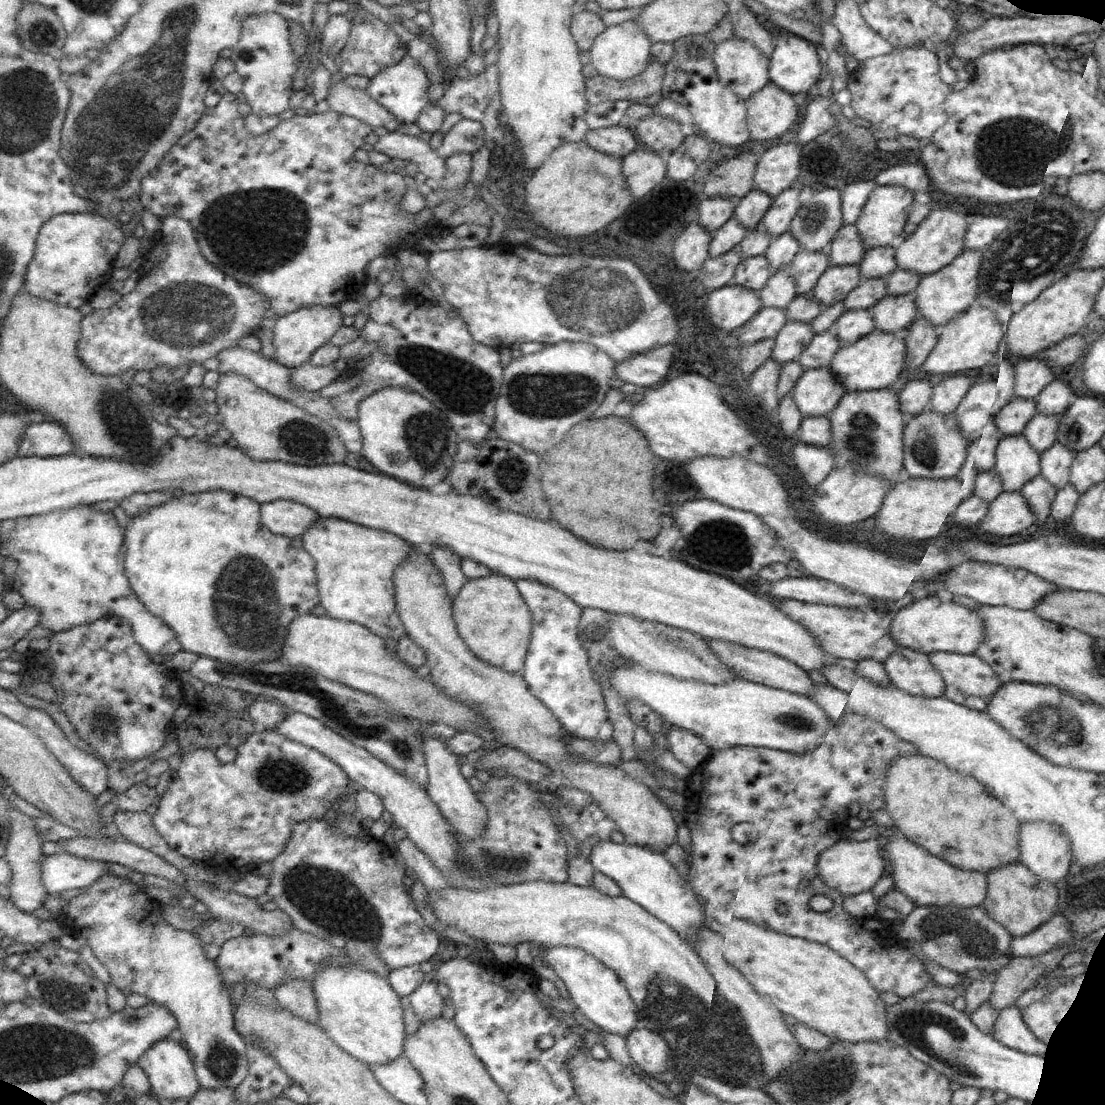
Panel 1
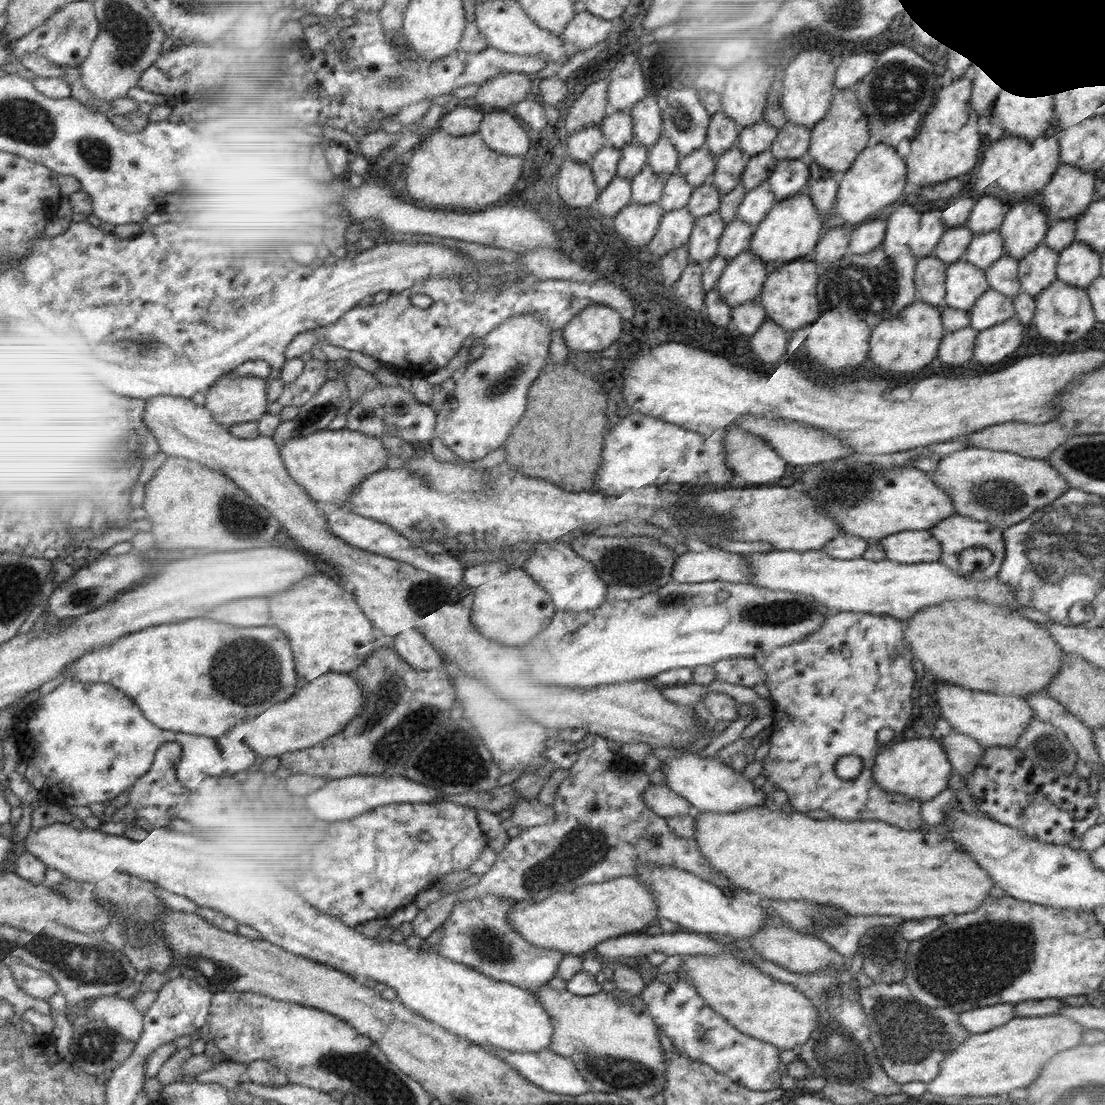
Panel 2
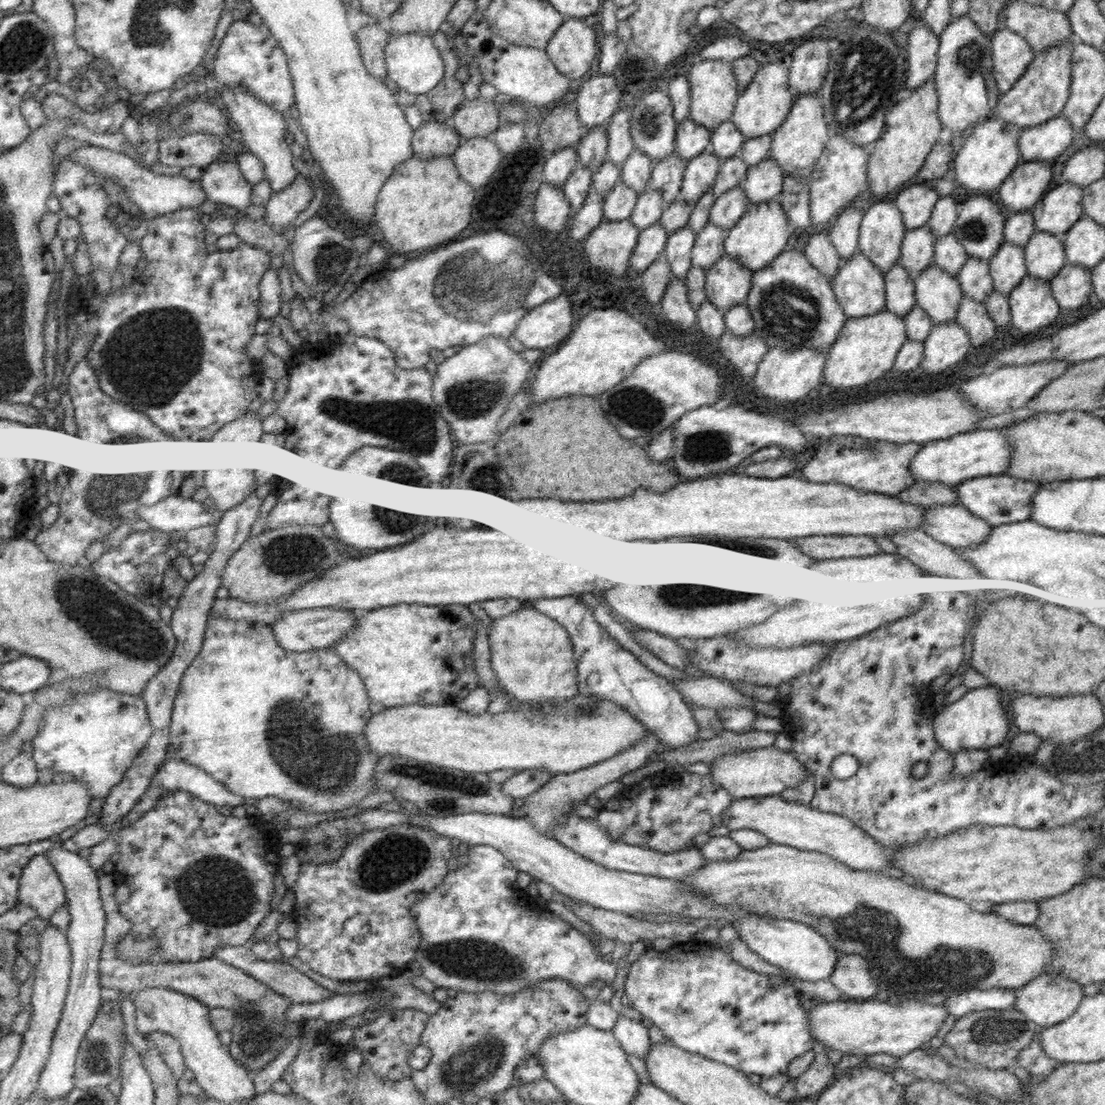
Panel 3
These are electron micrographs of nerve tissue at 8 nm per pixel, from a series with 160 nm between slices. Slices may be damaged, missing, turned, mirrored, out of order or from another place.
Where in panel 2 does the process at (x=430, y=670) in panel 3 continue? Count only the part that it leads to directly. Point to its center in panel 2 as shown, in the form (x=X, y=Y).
(x=328, y=635)

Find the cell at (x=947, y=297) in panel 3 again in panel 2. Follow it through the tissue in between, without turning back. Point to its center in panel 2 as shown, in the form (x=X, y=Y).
(x=964, y=282)

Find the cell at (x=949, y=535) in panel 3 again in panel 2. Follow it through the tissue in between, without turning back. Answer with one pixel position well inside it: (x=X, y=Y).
(x=909, y=547)

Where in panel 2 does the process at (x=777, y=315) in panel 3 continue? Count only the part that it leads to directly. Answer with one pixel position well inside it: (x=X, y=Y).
(x=788, y=296)

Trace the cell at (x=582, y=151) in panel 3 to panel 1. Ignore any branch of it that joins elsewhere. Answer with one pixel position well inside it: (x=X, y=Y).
(x=750, y=211)

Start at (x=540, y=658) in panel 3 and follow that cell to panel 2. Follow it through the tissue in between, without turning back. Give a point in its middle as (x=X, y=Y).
(x=508, y=606)

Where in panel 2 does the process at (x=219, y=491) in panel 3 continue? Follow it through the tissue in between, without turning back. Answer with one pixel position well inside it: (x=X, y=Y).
(x=232, y=399)

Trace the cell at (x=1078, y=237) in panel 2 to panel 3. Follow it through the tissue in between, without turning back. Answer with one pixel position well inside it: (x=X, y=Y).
(x=1062, y=206)

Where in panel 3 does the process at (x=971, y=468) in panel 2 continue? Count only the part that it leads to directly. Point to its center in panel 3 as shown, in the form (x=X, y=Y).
(x=1050, y=447)

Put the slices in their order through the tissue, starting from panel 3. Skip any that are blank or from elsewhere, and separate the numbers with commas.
3, 1, 2

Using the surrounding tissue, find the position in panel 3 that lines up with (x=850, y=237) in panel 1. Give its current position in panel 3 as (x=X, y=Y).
(x=692, y=115)

